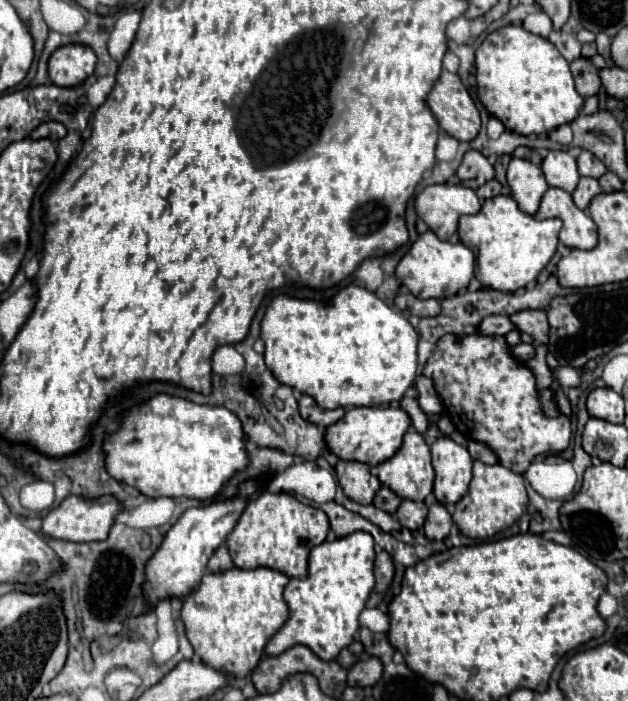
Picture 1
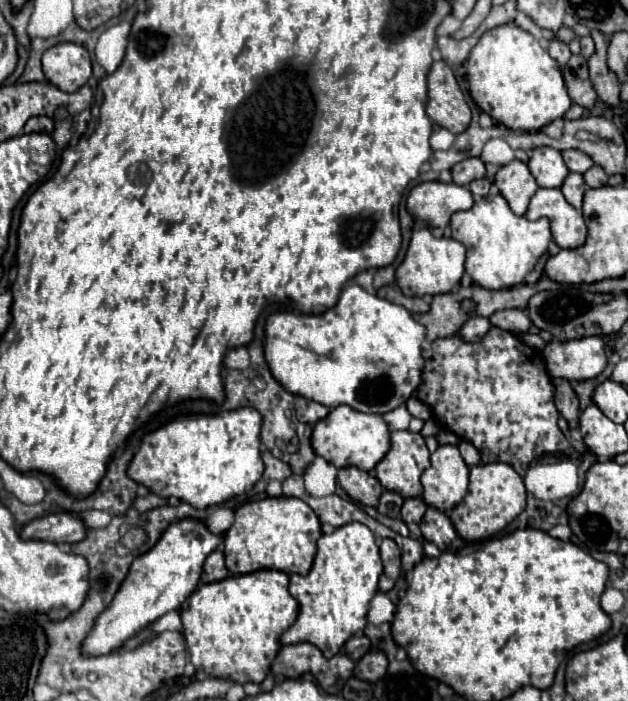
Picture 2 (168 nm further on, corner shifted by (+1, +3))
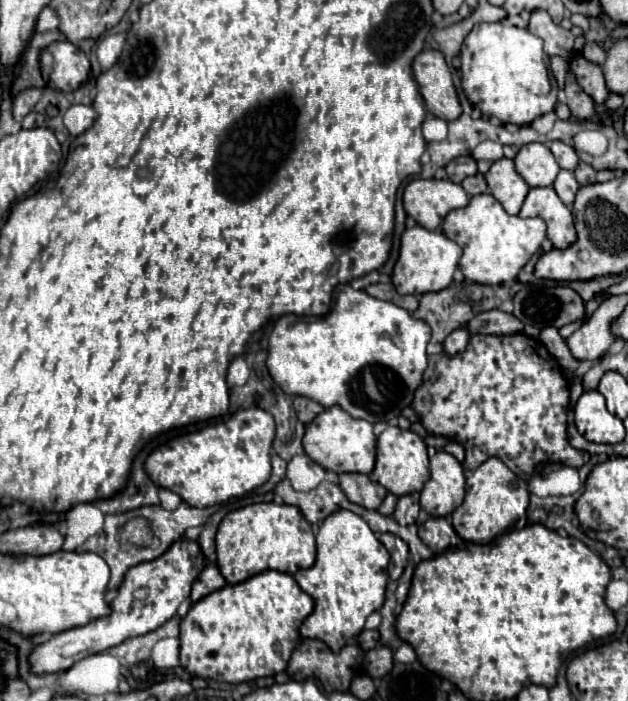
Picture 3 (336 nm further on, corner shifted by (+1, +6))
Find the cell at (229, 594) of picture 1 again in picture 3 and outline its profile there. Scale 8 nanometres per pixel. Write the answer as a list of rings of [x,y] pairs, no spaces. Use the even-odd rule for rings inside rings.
[[[264,570],[240,584],[226,584],[224,588],[194,602],[188,614],[180,622],[180,664],[186,672],[212,678],[228,684],[242,684],[262,676],[274,676],[282,672],[294,646],[300,642],[298,628],[302,620],[314,610],[314,600],[296,584],[290,574]]]

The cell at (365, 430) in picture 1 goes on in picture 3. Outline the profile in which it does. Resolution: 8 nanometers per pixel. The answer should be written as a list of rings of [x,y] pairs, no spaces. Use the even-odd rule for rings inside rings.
[[[340,406],[326,408],[322,414],[318,414],[308,426],[302,440],[306,456],[310,456],[314,462],[320,462],[326,470],[332,470],[336,474],[342,472],[362,472],[370,474],[376,460],[376,434],[374,426],[368,420],[356,420],[348,412],[344,412]]]

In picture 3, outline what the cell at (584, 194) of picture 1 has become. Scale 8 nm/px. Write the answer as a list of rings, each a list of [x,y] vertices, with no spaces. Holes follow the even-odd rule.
[[[560,170],[556,182],[554,182],[554,190],[560,194],[560,200],[566,204],[566,206],[572,206],[574,204],[574,198],[576,198],[576,192],[578,192],[580,184],[576,182],[574,178],[574,172],[572,170]]]

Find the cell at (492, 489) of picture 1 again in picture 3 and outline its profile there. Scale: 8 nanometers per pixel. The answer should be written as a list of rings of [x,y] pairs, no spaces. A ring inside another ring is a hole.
[[[488,458],[466,478],[466,498],[452,512],[452,526],[460,538],[476,544],[490,542],[500,536],[512,522],[522,518],[528,508],[528,486],[500,458]]]

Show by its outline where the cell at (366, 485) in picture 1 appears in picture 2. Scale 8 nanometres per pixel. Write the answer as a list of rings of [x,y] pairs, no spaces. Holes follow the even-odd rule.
[[[356,467],[338,469],[338,483],[350,499],[368,507],[376,507],[380,495],[384,493],[384,487],[378,479],[370,477],[366,471],[360,471]]]

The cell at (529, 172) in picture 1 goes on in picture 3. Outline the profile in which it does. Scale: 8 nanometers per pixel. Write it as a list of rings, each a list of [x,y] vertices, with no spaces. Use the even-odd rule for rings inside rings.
[[[508,158],[496,160],[492,164],[492,168],[486,172],[486,182],[488,182],[490,194],[504,206],[504,210],[508,214],[520,212],[530,186],[518,174],[512,160],[508,160]]]

